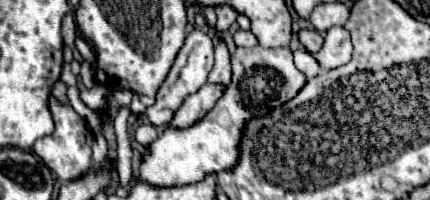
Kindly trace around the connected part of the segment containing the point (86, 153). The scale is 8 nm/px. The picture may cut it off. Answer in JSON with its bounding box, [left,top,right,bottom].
[33,95,94,183]

